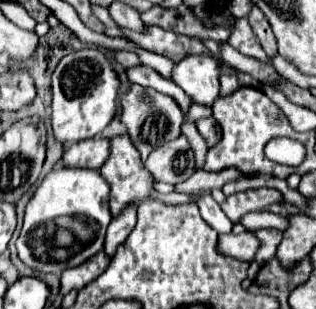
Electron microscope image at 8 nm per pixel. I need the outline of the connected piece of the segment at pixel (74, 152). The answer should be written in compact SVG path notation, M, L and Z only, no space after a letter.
M91 138L69 146L63 154L63 164L77 168L101 168L107 158L109 158L109 140Z

